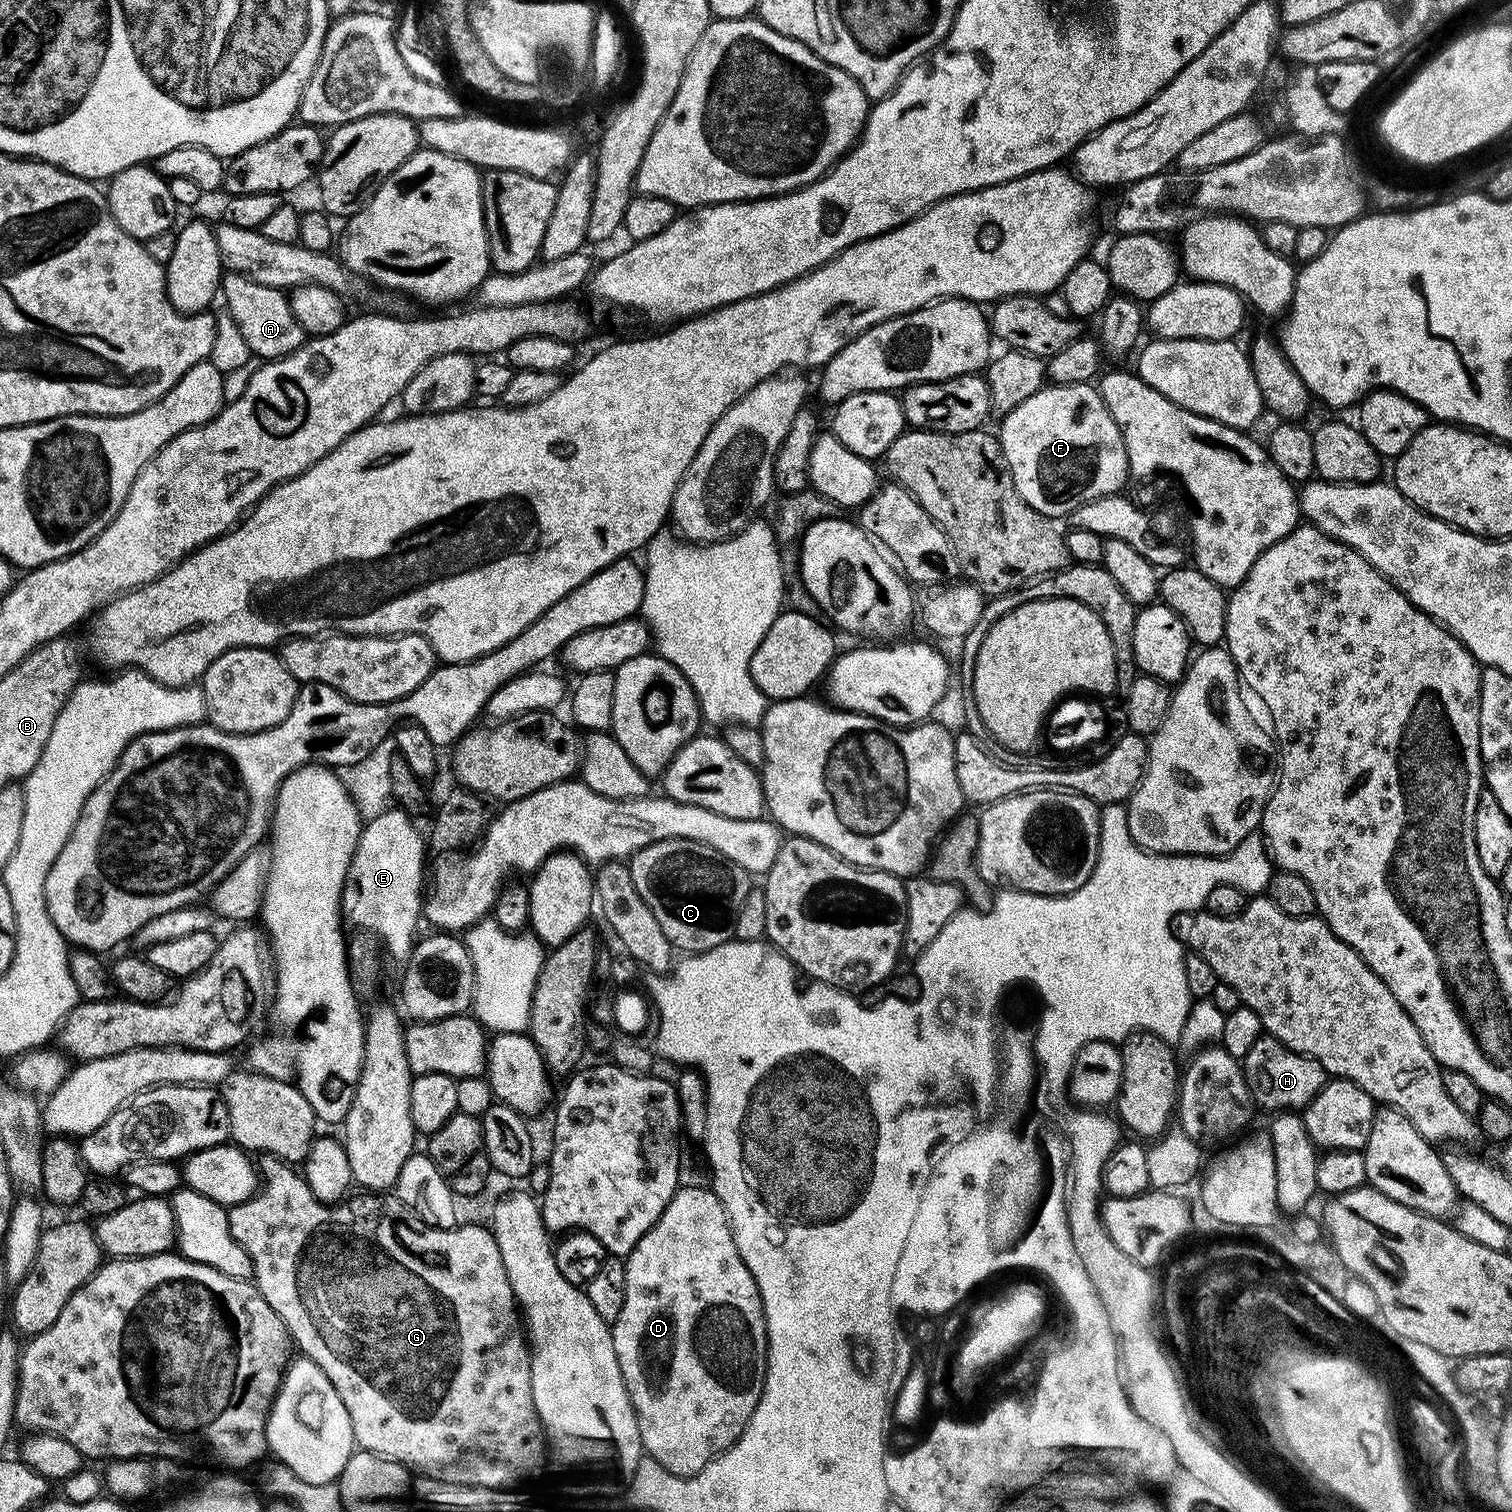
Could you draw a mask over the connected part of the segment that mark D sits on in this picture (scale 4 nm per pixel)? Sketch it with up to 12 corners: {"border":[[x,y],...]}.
{"border":[[677,1188],[610,1325],[641,1449],[697,1476],[768,1327],[715,1192]]}

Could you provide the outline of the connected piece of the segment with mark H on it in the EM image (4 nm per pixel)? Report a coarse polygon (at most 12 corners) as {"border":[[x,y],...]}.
{"border":[[1260,1036],[1242,1061],[1255,1107],[1303,1110],[1324,1068]]}

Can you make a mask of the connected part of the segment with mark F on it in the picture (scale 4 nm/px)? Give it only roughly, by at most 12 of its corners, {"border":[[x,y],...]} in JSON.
{"border":[[1091,383],[1045,386],[999,423],[1029,506],[1067,517],[1130,480]]}

